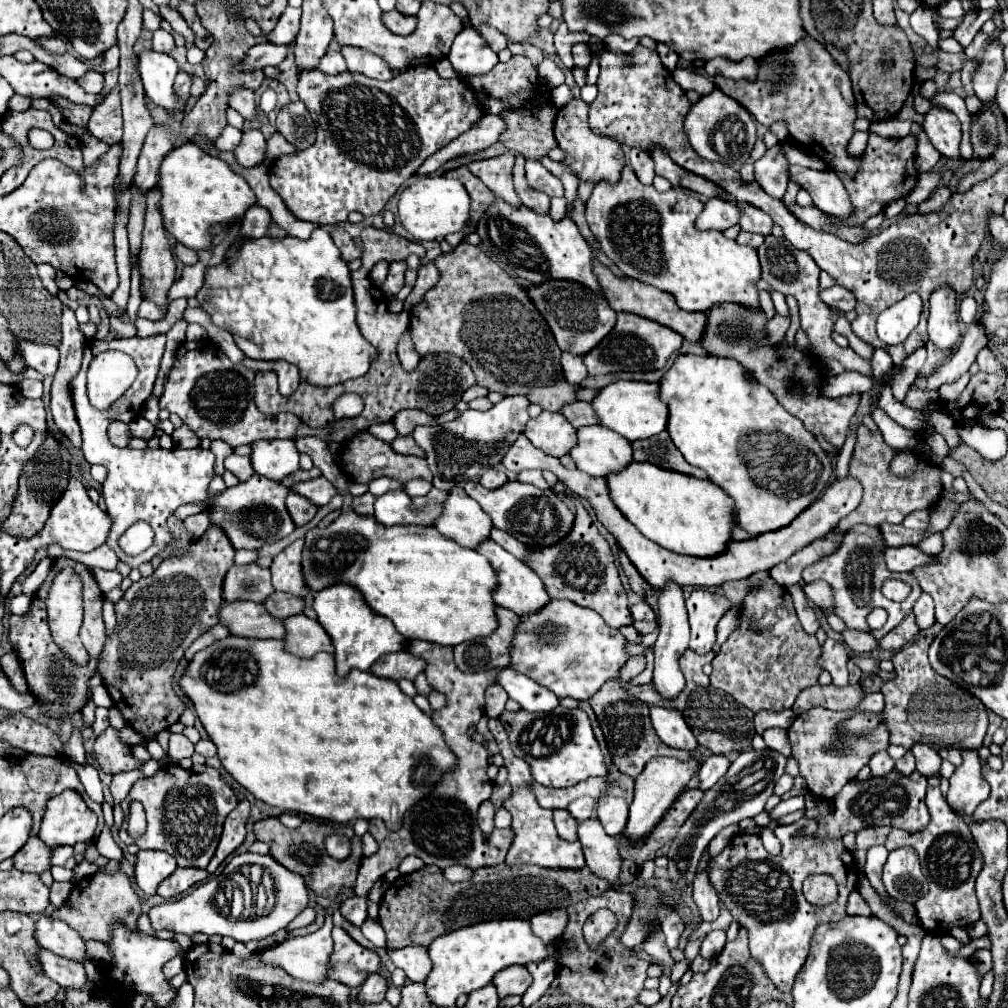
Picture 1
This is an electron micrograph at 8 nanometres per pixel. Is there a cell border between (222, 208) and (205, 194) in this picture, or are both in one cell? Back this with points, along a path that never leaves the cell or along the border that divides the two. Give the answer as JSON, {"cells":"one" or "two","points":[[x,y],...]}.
{"cells":"one","points":[[214,199]]}

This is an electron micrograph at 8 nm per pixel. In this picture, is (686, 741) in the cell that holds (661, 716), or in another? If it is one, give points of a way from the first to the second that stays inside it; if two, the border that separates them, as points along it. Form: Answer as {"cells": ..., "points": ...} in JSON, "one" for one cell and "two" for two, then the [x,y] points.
{"cells":"one","points":[[681,728]]}

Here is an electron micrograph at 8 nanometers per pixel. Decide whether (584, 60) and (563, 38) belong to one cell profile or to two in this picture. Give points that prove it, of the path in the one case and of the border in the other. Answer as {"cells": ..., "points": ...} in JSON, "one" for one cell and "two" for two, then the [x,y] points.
{"cells":"two","points":[[574,68],[573,55],[571,52],[572,47],[580,43],[587,44]]}

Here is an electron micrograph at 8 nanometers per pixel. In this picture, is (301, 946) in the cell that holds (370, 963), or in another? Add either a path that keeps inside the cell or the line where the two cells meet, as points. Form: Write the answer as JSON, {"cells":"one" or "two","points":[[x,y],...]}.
{"cells":"two","points":[[329,980],[328,973],[332,970],[332,955],[334,952],[334,942],[331,936],[331,930],[333,929],[333,926]]}

